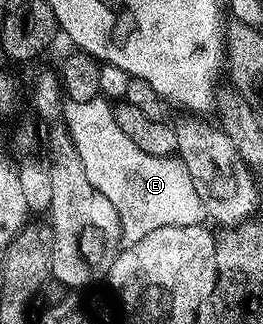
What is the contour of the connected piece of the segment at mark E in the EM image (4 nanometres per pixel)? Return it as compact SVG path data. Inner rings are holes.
M103 97L81 103L65 98L62 123L82 157L86 181L90 181L90 185L94 185L94 189L98 189L98 193L118 209L123 242L136 243L146 237L146 233L154 233L154 229L166 225L204 223L204 206L184 162L170 155L154 157L142 153L142 149L138 149L122 129L118 129L112 109L113 104Z

